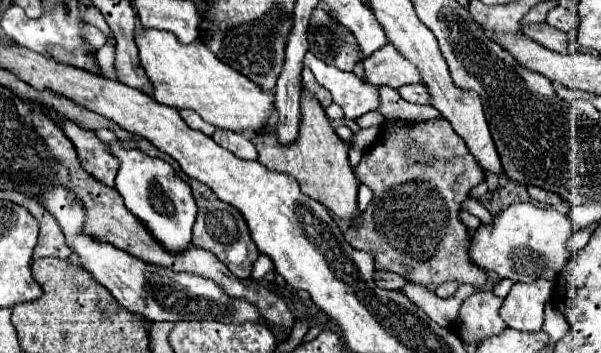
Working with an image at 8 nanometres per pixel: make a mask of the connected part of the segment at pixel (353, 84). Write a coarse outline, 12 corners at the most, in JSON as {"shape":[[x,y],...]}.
{"shape":[[311,51],[303,63],[343,107],[347,119],[377,109],[379,91],[325,65]]}

